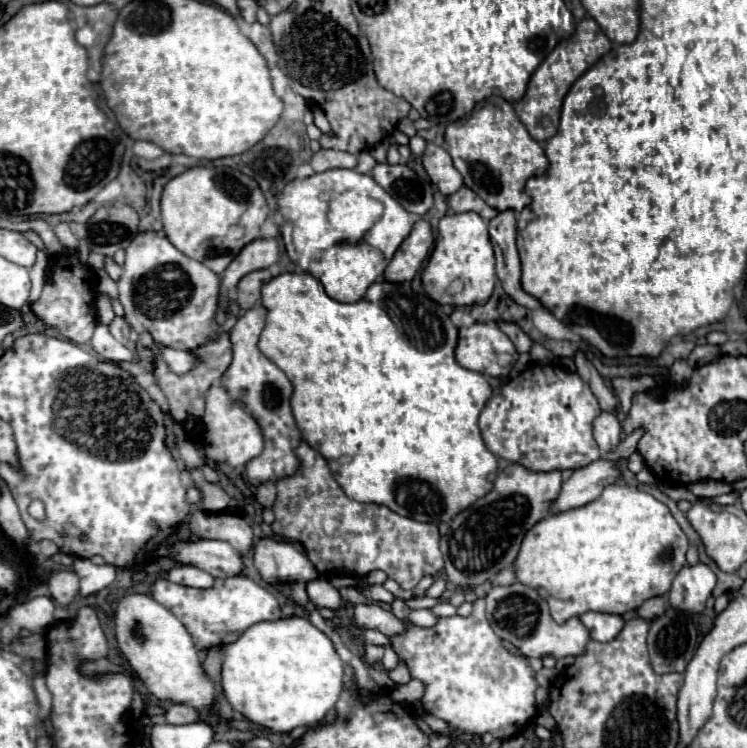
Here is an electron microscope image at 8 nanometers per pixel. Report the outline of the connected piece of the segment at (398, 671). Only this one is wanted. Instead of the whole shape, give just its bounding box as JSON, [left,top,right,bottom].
[390,662,410,684]

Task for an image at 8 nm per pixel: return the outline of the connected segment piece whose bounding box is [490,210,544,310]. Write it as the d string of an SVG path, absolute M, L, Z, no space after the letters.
M512 210L500 212L490 220L490 240L496 254L496 276L504 292L530 310L544 308L538 298L530 296L520 286L520 256L516 250L516 216Z

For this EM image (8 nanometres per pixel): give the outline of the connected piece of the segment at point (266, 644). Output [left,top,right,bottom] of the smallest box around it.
[222,616,344,732]

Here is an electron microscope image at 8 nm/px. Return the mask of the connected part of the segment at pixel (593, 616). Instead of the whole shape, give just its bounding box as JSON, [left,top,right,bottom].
[580,612,624,642]

